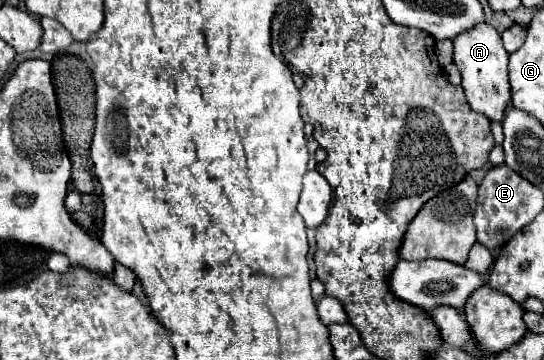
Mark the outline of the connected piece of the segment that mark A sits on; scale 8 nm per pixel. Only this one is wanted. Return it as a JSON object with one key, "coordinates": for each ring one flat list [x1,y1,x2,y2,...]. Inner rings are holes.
{"coordinates":[[490,24,476,26,476,30,460,34,454,42,454,64,462,74,462,88,470,108,492,122,502,122,512,100,512,92,508,80,508,52,502,46,500,34]]}

